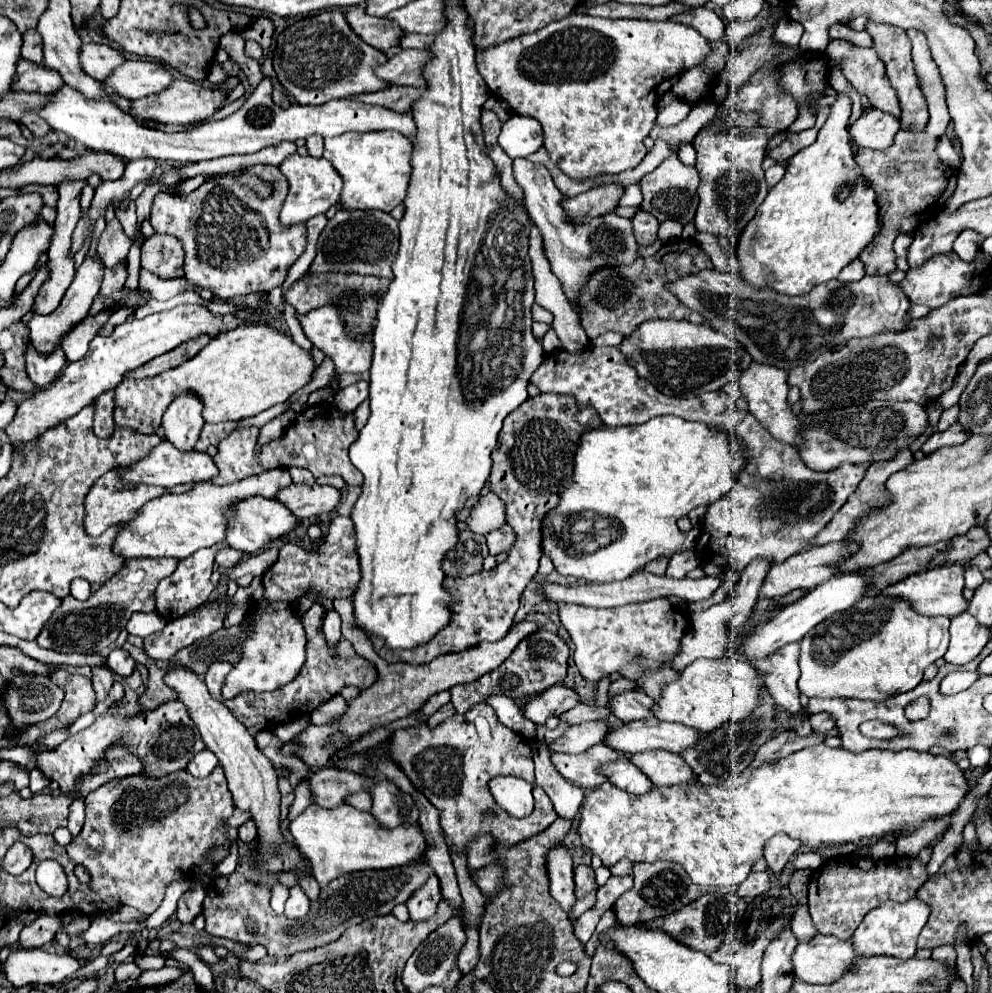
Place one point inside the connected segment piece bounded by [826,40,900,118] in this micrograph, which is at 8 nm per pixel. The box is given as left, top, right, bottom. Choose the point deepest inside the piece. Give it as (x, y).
(864, 69)

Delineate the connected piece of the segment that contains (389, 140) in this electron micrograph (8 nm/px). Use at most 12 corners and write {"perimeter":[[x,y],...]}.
{"perimeter":[[394,130],[324,140],[342,210],[396,208],[410,140]]}

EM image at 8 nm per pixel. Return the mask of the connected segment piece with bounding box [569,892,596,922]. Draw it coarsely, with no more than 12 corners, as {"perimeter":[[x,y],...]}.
{"perimeter":[[596,893],[576,900],[569,919],[573,922],[596,903]]}

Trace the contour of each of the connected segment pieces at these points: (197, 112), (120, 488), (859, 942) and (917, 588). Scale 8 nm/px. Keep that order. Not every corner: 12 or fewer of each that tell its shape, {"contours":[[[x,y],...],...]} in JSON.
{"contours":[[[174,80],[130,104],[140,122],[190,124],[226,104],[222,88]],[[118,468],[86,494],[84,528],[100,536],[166,490],[124,486]],[[874,908],[852,936],[862,958],[912,958],[930,908]],[[964,566],[932,568],[884,588],[924,616],[958,616]]]}

